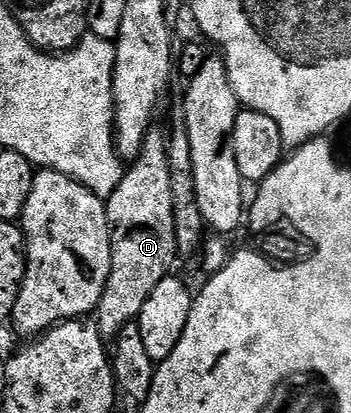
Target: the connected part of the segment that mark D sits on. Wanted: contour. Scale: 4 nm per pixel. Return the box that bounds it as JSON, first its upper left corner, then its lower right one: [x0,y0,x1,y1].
[94,128,178,340]

